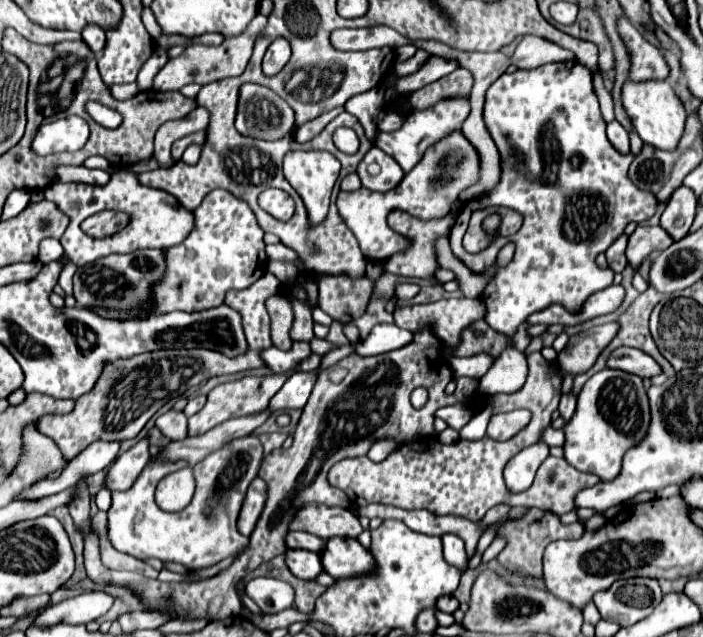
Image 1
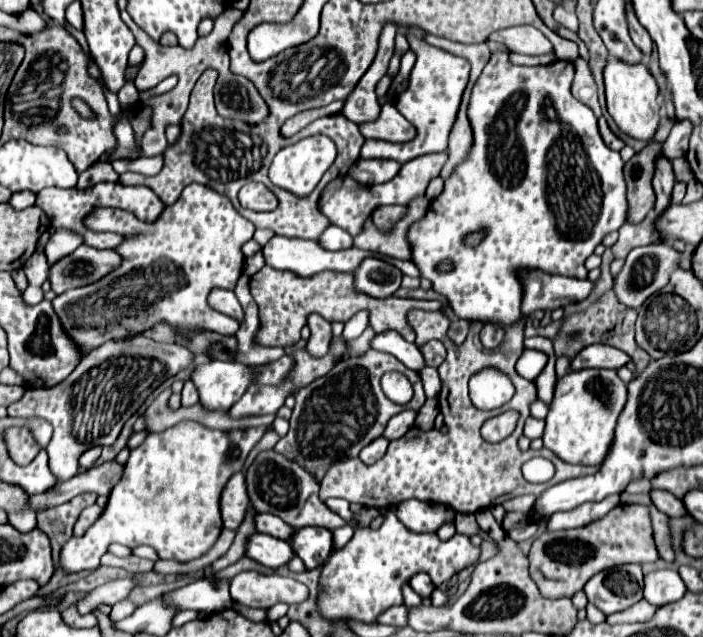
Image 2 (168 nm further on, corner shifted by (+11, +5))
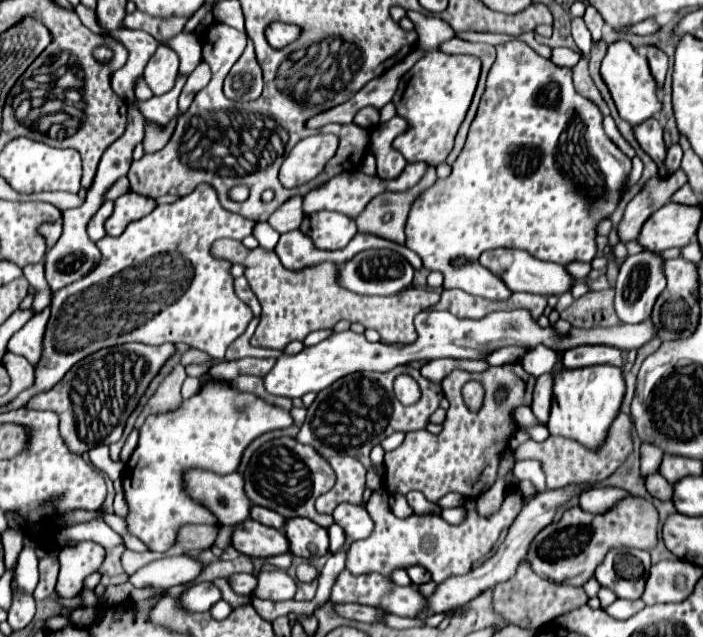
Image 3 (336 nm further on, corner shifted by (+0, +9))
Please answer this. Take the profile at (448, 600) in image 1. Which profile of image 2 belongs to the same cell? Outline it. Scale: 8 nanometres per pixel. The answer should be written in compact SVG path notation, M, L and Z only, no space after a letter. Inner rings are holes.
M425 574L413 576L413 580L409 582L409 586L411 586L421 598L431 598L431 594L433 594L433 590L435 590L433 582L431 582L429 576L425 576Z

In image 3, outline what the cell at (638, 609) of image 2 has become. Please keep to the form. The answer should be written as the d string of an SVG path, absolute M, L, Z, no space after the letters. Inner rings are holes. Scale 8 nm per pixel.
M618 598L614 604L610 604L608 608L604 608L606 614L610 614L612 618L628 618L628 616L634 616L636 612L640 612L640 608L644 608L646 604L642 600L622 600Z

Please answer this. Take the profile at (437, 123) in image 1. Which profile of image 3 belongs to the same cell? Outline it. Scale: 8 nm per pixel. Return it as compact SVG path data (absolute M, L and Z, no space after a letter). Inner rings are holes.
M426 54L404 76L394 94L396 116L408 122L408 130L394 140L394 148L408 162L438 166L454 146L454 136L470 108L480 78L480 64L442 64L442 54Z

